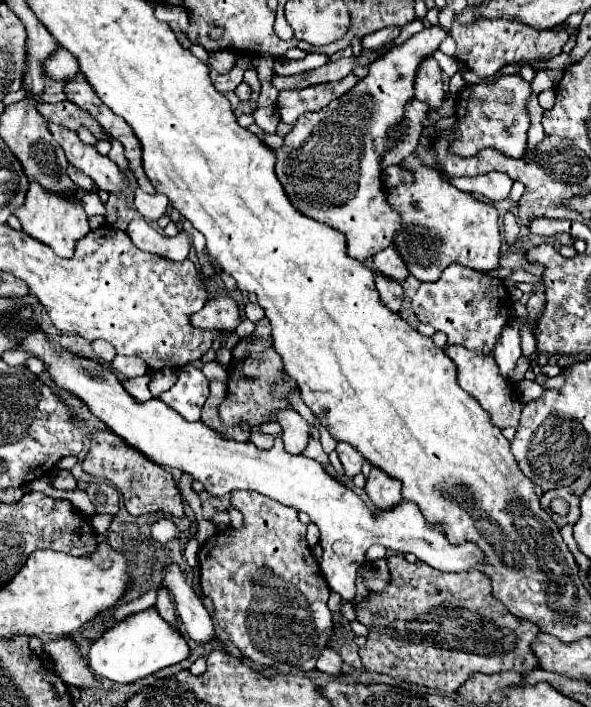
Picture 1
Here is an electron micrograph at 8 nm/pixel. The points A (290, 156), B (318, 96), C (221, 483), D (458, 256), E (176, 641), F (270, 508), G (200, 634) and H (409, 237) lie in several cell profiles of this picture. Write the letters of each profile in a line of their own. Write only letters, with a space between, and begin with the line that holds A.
A
B
C
D H
E
F
G

